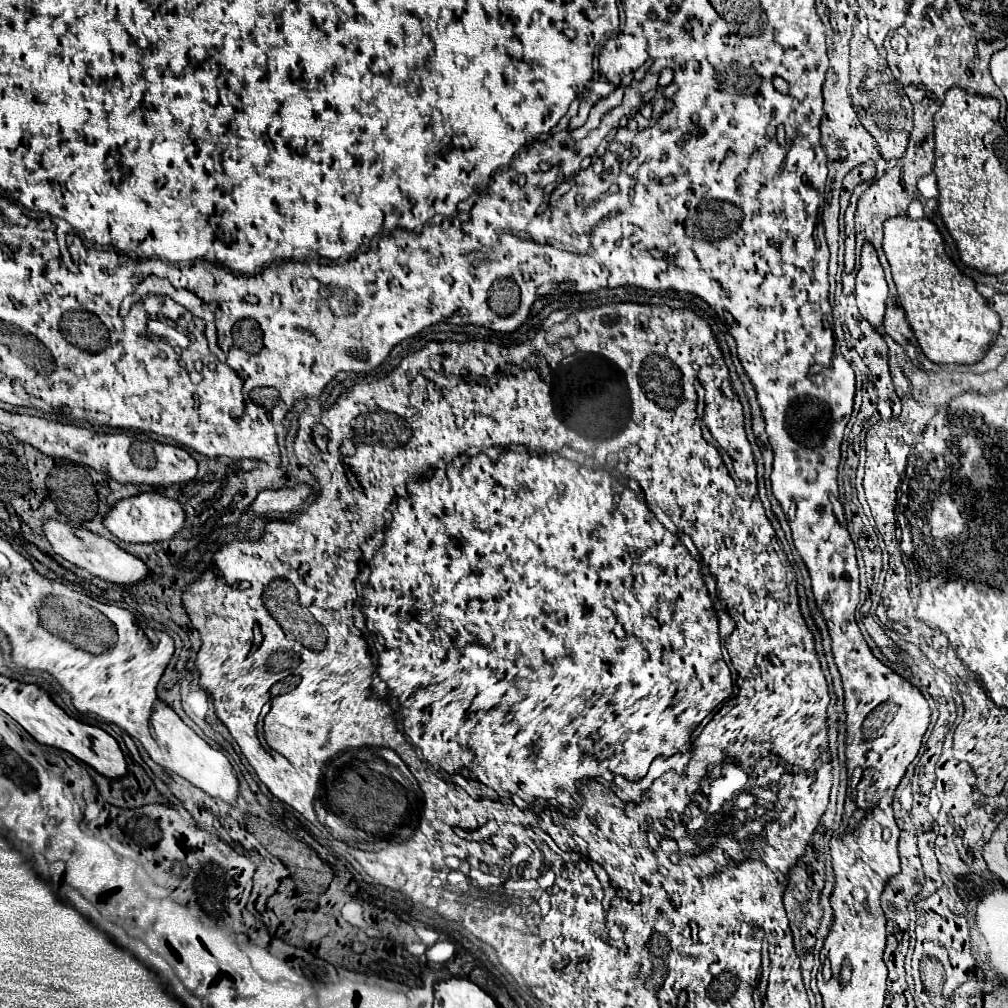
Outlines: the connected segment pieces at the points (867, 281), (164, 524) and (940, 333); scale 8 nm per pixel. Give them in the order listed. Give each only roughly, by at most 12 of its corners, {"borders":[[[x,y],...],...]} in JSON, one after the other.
{"borders":[[[871,244],[861,252],[855,294],[861,316],[885,336],[887,282]],[[123,498],[103,526],[123,542],[171,540],[185,524],[177,500]],[[897,216],[883,252],[923,354],[979,362],[1001,322],[935,224]]]}

